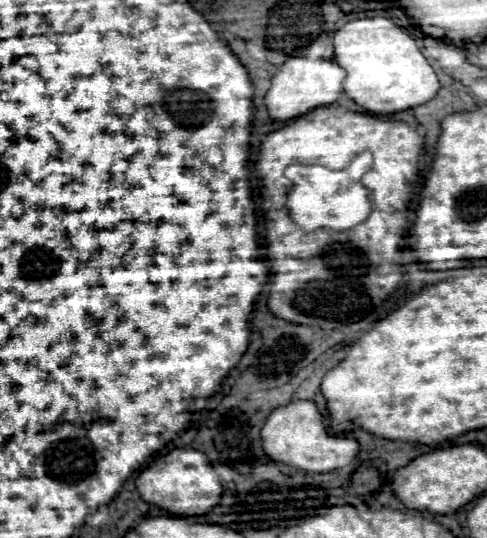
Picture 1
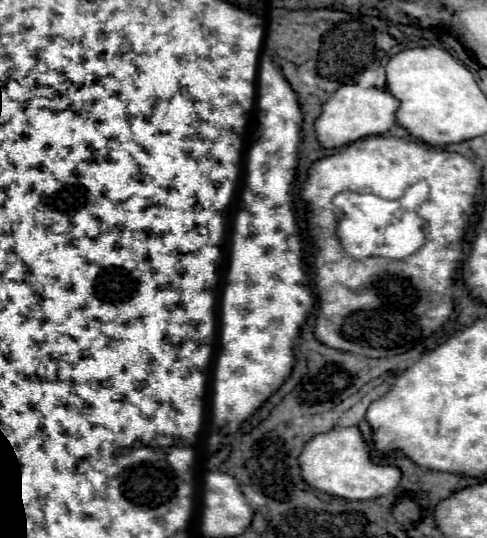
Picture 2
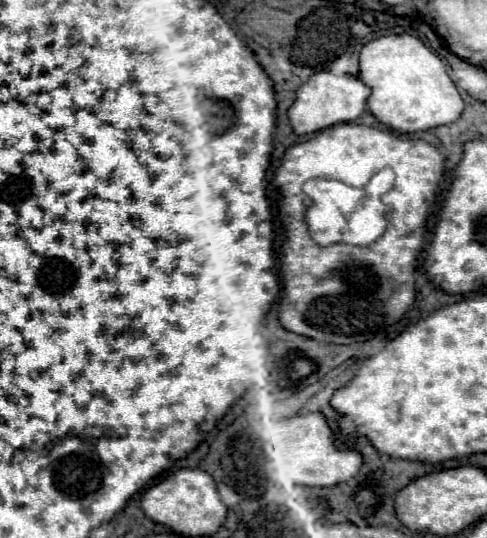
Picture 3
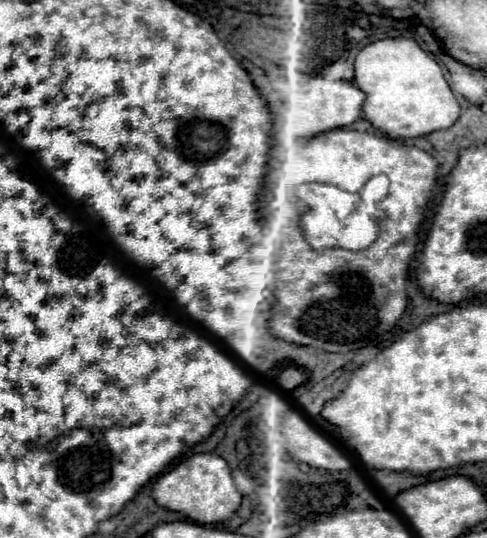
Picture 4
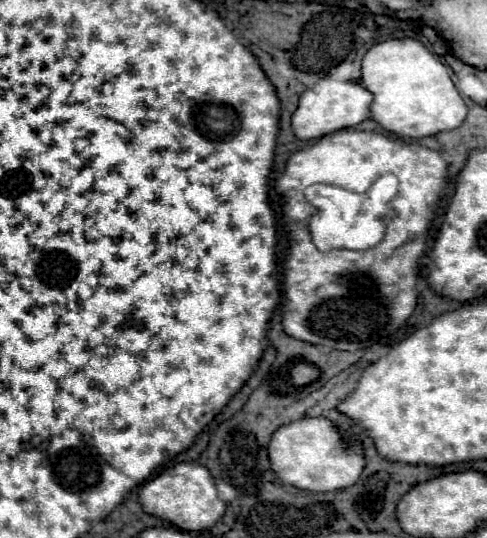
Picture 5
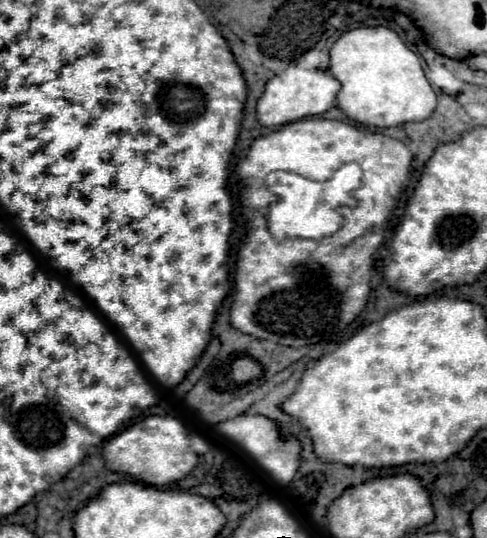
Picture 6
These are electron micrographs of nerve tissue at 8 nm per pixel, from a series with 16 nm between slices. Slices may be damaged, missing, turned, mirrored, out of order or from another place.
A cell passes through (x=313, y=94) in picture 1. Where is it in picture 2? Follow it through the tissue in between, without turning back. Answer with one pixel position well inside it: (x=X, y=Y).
(x=351, y=113)

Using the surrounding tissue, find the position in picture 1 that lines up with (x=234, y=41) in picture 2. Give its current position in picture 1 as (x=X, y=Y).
(x=154, y=16)

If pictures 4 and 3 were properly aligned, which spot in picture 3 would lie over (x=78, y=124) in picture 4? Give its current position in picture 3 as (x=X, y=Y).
(x=98, y=106)

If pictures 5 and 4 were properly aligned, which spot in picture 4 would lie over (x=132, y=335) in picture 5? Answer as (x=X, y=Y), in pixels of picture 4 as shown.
(x=153, y=323)

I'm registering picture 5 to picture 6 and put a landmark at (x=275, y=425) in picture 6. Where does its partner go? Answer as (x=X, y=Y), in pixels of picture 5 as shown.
(x=338, y=426)

